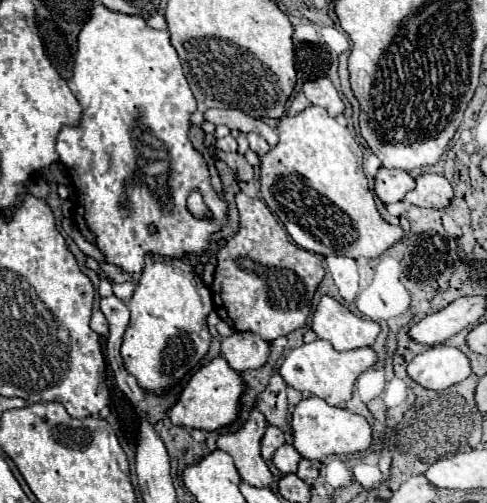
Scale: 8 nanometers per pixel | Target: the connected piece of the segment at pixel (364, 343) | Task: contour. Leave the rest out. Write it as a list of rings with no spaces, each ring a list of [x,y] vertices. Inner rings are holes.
[[[327,295],[321,297],[313,313],[311,329],[319,339],[329,341],[335,351],[369,347],[381,331],[375,321],[353,315],[349,309]]]

